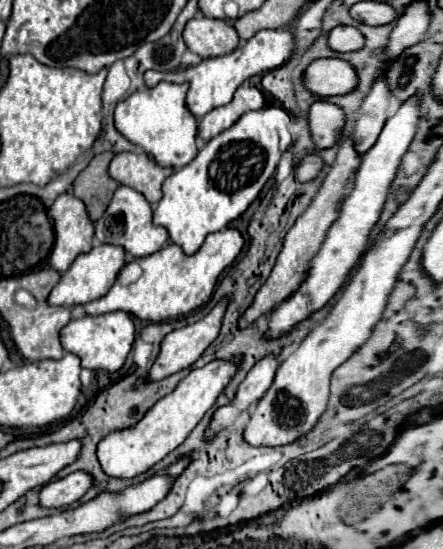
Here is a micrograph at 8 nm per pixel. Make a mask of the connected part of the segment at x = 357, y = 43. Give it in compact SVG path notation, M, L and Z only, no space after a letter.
M337 26L329 32L329 48L335 52L353 52L363 48L365 36L355 26Z

